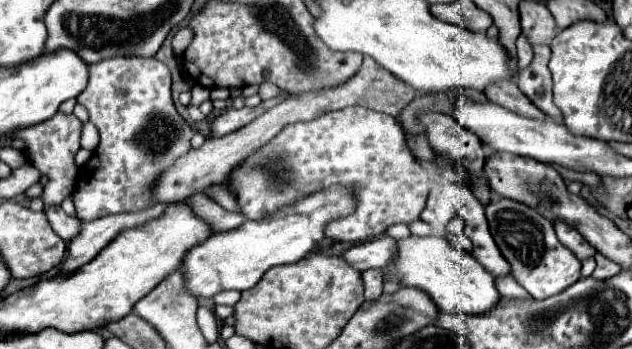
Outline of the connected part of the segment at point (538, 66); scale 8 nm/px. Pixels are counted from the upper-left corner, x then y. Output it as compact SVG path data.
M534 44L534 58L528 64L528 68L518 72L518 88L542 110L546 112L554 122L562 122L562 114L552 102L552 78L548 70L550 60L550 46L548 44Z

